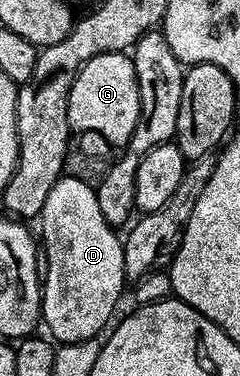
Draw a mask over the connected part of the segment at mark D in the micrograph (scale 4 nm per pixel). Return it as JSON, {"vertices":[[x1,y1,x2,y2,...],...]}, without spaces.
{"vertices":[[63,175,51,187,47,200,41,208,41,245,46,253,49,270,47,279,42,282,41,321,51,333,50,338,58,344,82,343,96,338,96,334,106,325,126,288,125,268,123,267,123,243,114,226,107,223,99,208,96,188,82,180]]}

